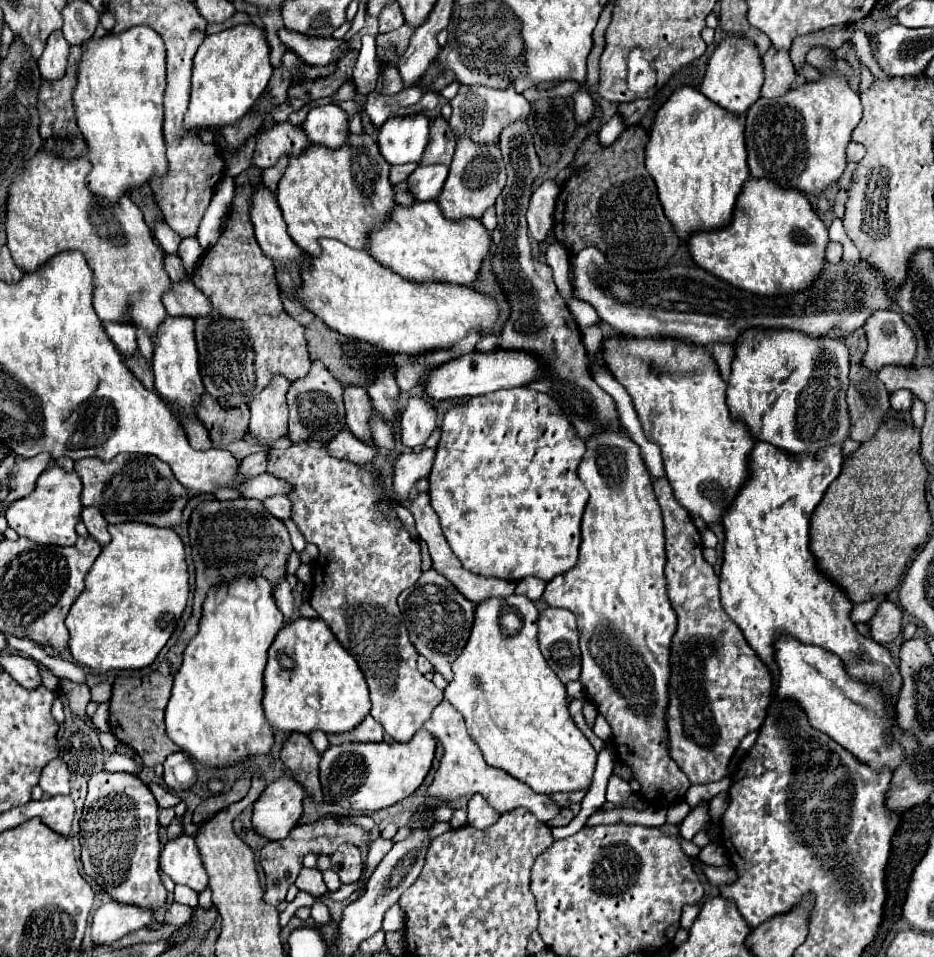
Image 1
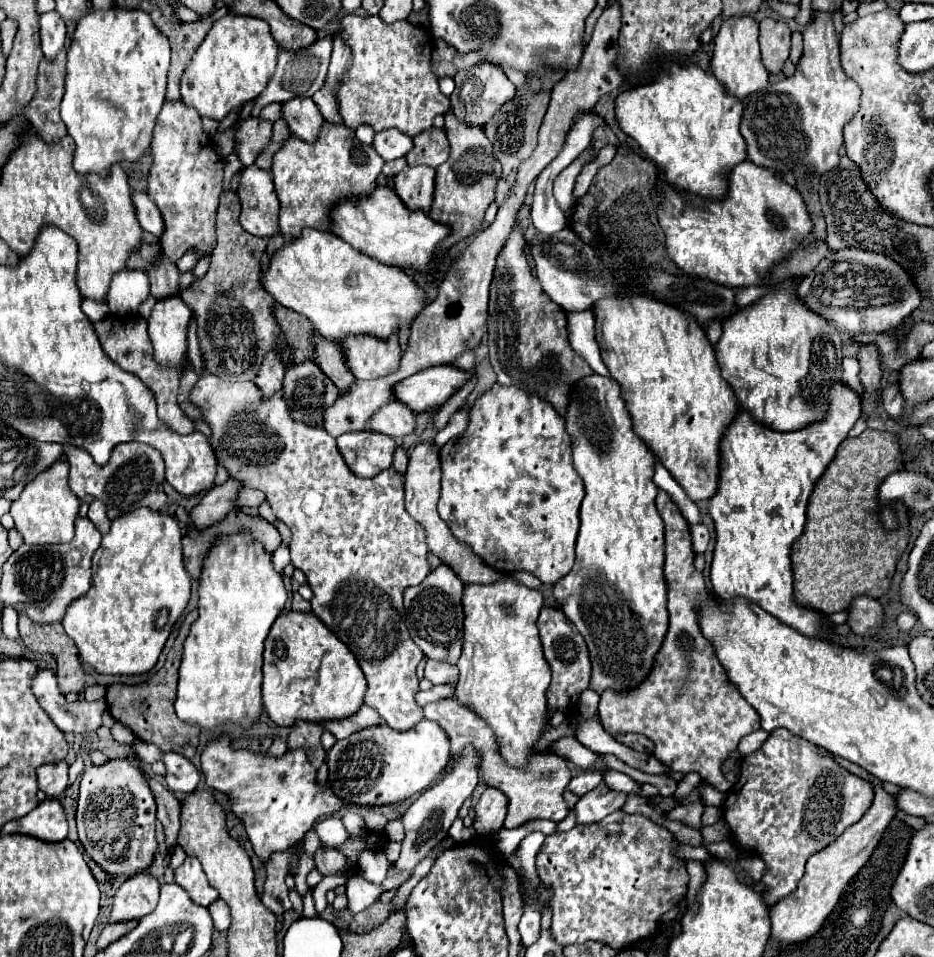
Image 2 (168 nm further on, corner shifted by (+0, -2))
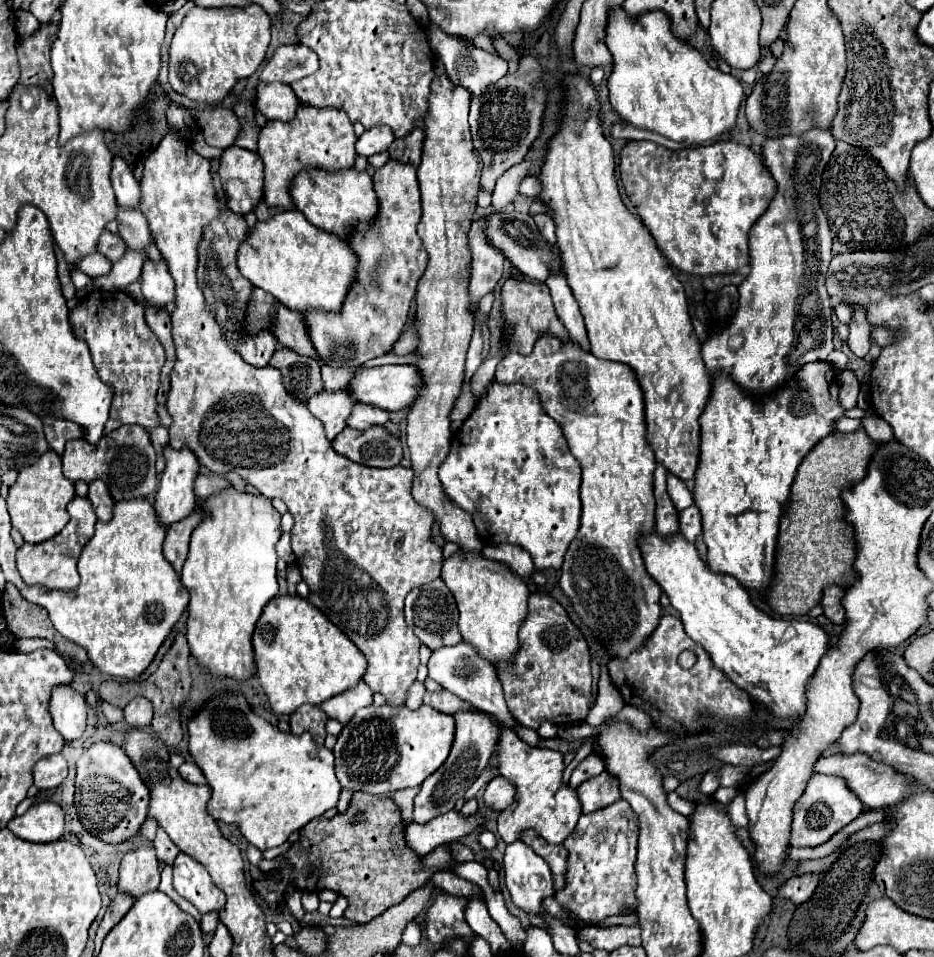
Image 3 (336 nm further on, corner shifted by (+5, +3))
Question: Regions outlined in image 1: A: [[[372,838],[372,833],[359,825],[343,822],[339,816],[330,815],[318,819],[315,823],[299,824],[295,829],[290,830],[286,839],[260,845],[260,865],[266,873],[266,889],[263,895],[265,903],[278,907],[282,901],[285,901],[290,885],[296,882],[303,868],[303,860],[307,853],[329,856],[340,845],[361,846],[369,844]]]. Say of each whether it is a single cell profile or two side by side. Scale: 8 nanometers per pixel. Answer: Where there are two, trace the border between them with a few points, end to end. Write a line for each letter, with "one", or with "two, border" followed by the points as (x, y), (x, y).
A: one

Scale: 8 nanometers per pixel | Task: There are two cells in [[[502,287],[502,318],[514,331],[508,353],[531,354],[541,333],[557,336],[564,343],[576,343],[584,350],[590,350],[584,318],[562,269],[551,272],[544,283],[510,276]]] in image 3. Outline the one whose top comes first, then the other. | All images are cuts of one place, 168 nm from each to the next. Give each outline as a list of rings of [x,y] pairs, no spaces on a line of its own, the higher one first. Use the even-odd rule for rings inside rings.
[[[562,269],[551,272],[544,284],[549,287],[557,316],[567,329],[570,341],[580,345],[584,350],[590,350],[584,318]]]
[[[510,276],[502,285],[502,318],[509,323],[514,331],[508,353],[517,351],[520,354],[531,354],[537,338],[541,333],[557,336],[564,343],[570,343],[570,336],[557,316],[549,287],[544,283],[530,281],[527,278],[514,278]]]

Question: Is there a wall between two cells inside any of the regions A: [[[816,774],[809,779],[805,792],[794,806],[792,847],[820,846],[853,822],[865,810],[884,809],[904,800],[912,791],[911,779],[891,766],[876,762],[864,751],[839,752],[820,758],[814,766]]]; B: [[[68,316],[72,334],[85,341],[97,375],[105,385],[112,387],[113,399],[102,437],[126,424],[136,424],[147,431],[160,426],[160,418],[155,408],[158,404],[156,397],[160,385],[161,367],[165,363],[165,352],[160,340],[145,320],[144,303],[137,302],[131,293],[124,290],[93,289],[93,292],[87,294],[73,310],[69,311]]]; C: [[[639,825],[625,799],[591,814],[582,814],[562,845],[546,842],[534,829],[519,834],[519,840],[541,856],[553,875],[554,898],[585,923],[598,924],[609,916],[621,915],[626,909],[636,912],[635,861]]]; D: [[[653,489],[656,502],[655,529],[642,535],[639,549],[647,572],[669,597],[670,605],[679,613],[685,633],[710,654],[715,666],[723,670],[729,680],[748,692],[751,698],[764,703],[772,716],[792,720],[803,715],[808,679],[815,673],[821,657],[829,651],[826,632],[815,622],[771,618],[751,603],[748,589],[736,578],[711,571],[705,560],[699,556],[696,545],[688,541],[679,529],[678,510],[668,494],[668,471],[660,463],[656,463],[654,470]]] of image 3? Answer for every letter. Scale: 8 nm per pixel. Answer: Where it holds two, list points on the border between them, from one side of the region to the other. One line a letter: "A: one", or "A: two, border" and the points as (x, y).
A: two, border (816, 773), (837, 776), (865, 809)
B: one
C: two, border (562, 845), (567, 851), (566, 884), (555, 893)
D: two, border (655, 528), (662, 536), (670, 535), (677, 530), (679, 531)

